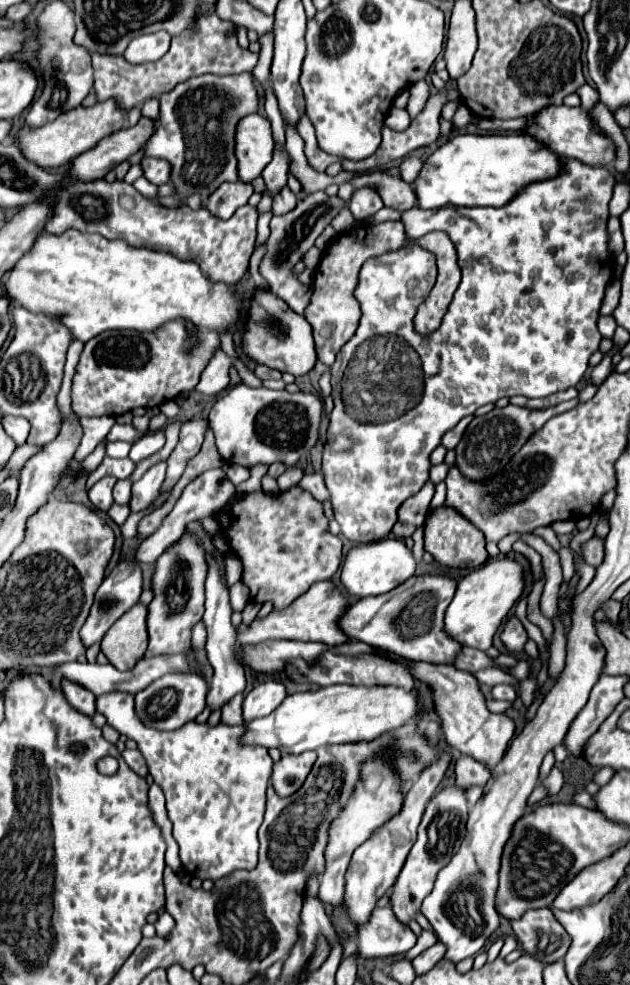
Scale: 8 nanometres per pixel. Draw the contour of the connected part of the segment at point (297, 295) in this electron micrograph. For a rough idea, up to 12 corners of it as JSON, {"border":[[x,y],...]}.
{"border":[[316,191],[272,217],[260,273],[298,315],[310,289],[292,267],[348,207]]}

